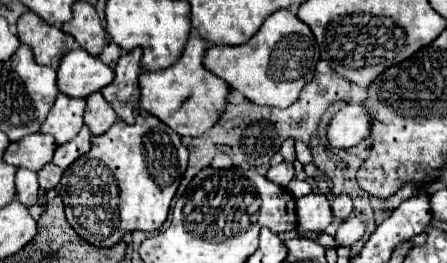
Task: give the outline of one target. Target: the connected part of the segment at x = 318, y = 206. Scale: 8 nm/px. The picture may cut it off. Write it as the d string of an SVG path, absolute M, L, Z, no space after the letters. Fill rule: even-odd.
M307 194L297 200L297 222L299 228L311 232L323 232L331 222L331 206L323 194Z

